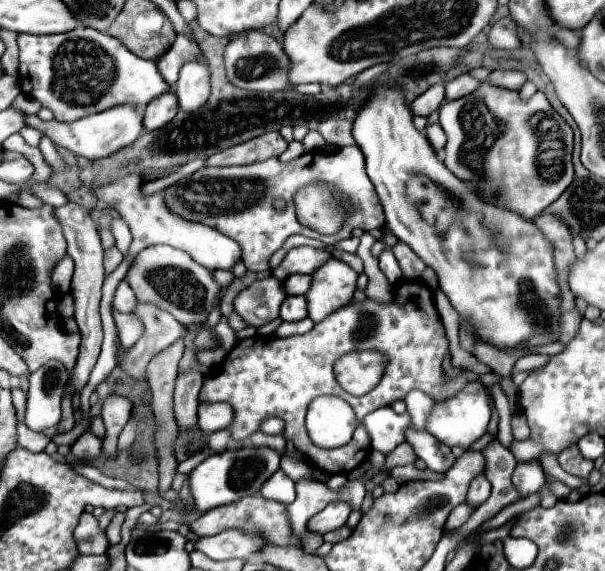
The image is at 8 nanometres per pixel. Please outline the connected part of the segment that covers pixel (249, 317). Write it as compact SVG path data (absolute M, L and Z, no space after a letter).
M273 275L255 281L237 295L235 311L245 317L251 327L261 327L277 319L281 303L287 297L283 283L283 279L277 279Z

